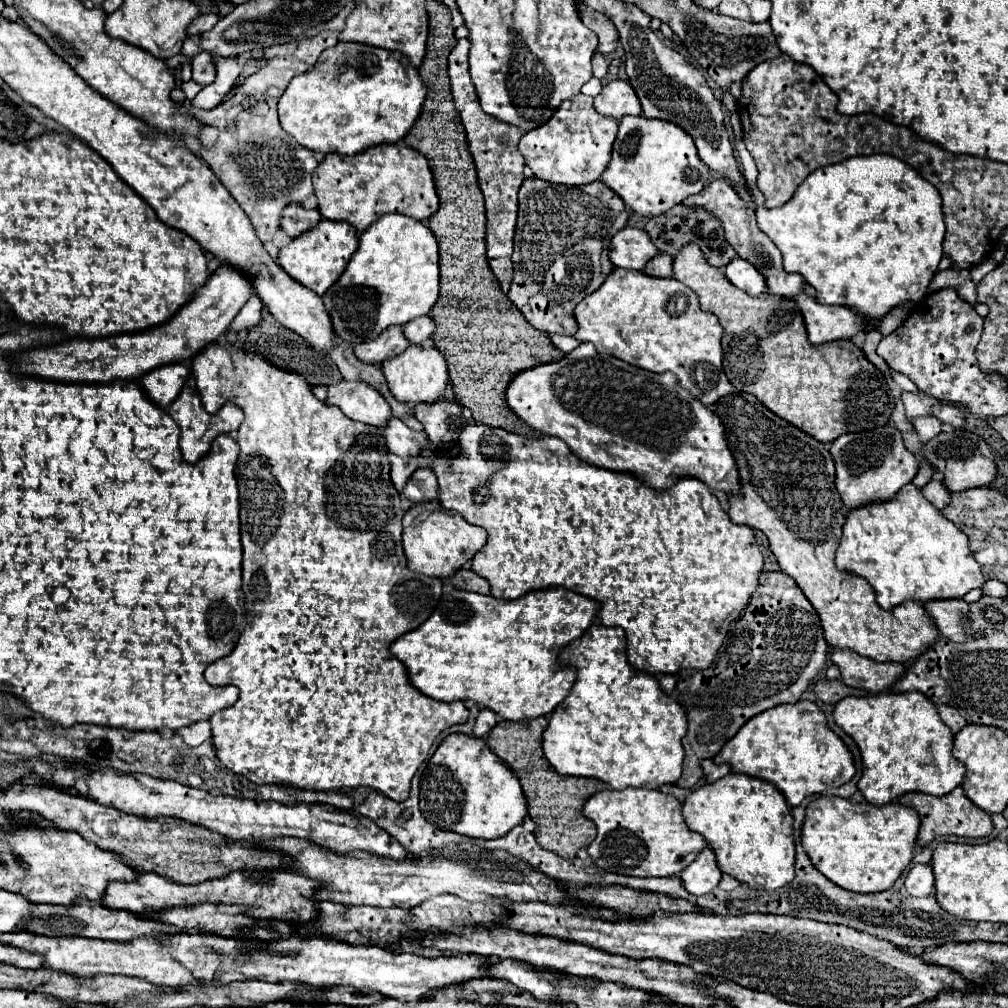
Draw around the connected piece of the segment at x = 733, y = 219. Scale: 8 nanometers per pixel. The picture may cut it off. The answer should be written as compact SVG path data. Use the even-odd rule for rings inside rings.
M717 178L713 180L703 192L691 196L685 200L685 206L693 206L693 208L705 208L705 212L709 212L713 218L721 220L721 228L725 232L725 240L735 248L739 258L745 258L749 264L753 264L767 282L767 292L775 294L775 296L785 296L791 298L795 294L801 292L801 288L805 286L805 280L797 274L787 274L781 268L781 258L779 258L779 248L773 244L773 240L769 240L769 236L765 236L765 232L759 230L757 220L755 220L755 210L751 206L747 206L739 194L733 190L733 186L723 180Z

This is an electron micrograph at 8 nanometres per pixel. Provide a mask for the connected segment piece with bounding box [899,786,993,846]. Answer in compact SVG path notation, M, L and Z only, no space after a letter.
M957 786L953 792L949 792L945 796L929 796L929 794L921 794L921 792L911 792L911 794L901 796L899 804L915 808L921 818L921 828L919 828L919 836L917 836L919 846L929 846L937 836L945 836L945 834L967 836L967 838L985 838L993 830L991 816L987 812L983 812L981 808L977 808L965 796L961 786Z

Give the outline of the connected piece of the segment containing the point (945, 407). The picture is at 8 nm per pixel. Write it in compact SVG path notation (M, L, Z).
M939 402L939 404L935 404L931 408L931 416L937 416L941 422L947 422L947 424L951 424L955 428L963 428L965 426L963 412L959 408L949 406L949 404L943 404L943 402Z

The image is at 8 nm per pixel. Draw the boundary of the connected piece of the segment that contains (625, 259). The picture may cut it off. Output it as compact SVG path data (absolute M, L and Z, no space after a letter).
M623 228L609 242L609 260L615 268L643 270L655 254L657 248L639 228Z

